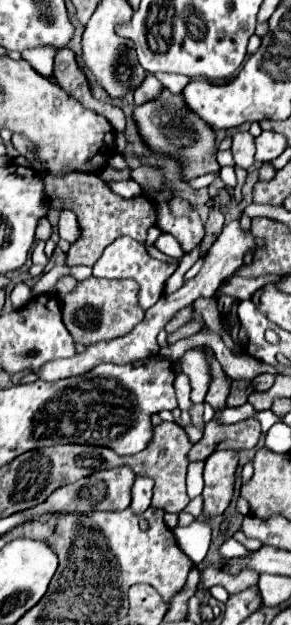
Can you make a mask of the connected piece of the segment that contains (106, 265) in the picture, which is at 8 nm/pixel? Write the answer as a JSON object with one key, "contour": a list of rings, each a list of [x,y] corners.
{"contour":[[[116,238],[106,250],[104,254],[100,256],[100,260],[94,264],[92,268],[92,274],[96,278],[134,278],[138,284],[140,284],[140,294],[138,294],[138,300],[140,300],[140,306],[144,308],[150,308],[152,304],[158,302],[158,298],[164,294],[164,286],[166,286],[166,280],[174,274],[176,270],[176,262],[160,262],[160,260],[154,260],[150,258],[150,254],[146,252],[144,246],[138,246],[136,240],[132,238]]]}

